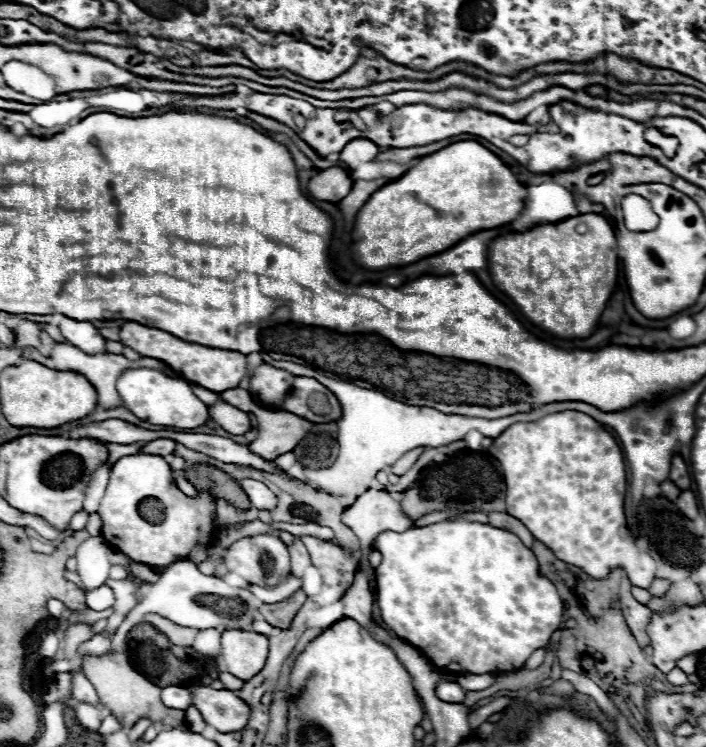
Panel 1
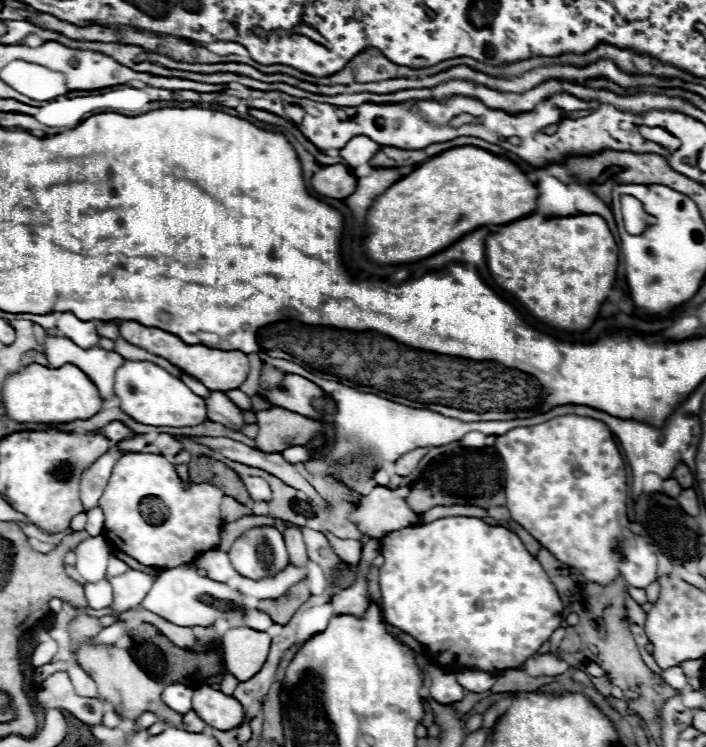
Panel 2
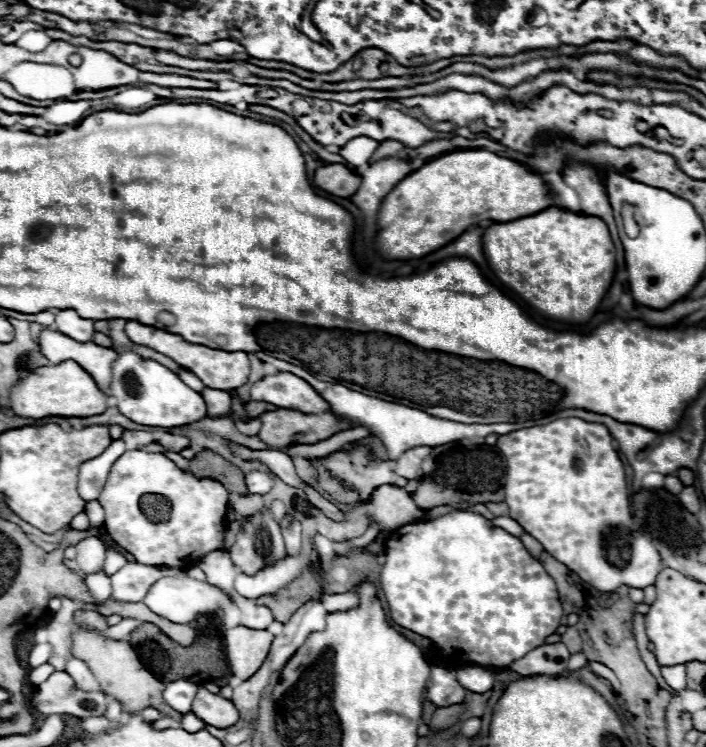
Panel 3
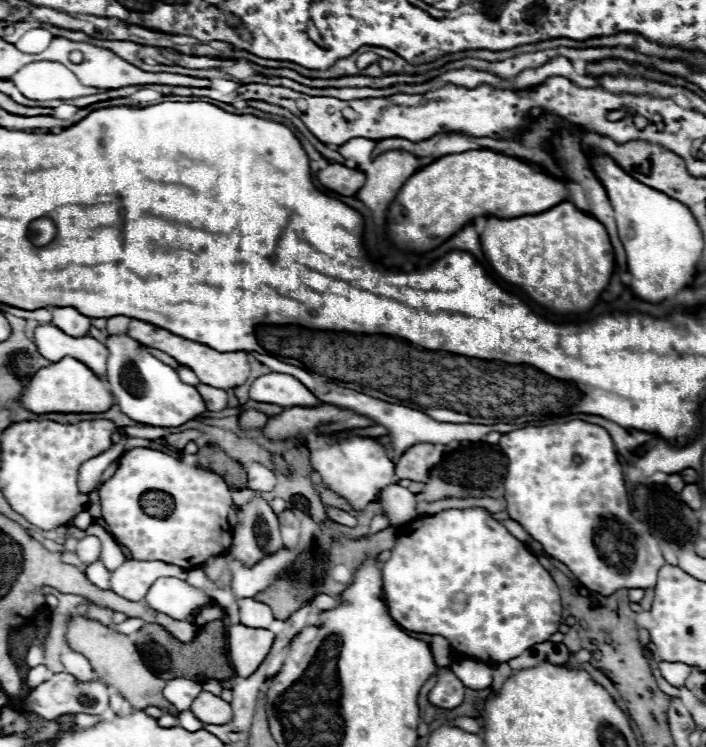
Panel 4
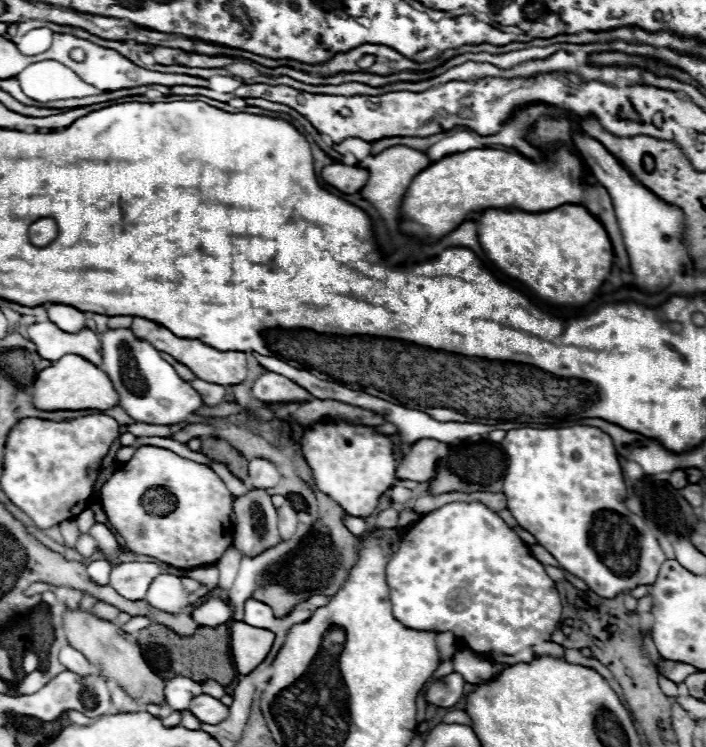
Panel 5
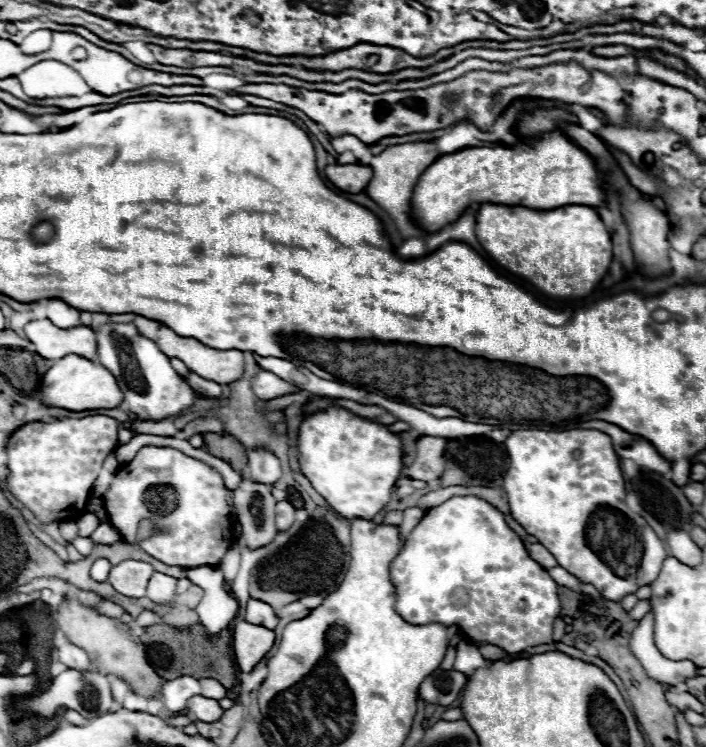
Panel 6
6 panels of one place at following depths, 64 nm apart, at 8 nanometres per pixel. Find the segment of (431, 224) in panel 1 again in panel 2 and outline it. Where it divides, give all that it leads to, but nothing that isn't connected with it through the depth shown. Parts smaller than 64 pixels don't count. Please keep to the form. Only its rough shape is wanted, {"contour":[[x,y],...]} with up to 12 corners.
{"contour":[[454,146],[366,214],[368,260],[428,258],[536,208],[508,160]]}

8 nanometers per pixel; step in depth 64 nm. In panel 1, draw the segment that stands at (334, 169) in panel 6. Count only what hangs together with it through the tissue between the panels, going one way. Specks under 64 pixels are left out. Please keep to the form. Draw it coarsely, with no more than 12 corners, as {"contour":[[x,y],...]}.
{"contour":[[332,166],[308,182],[312,198],[340,202],[352,190],[346,170]]}

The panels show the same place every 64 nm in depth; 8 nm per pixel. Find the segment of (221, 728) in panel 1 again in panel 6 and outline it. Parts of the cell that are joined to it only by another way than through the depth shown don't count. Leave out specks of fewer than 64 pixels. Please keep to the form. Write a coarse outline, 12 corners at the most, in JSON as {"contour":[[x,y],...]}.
{"contour":[[190,698],[188,710],[200,722],[216,722],[224,710],[216,700]]}

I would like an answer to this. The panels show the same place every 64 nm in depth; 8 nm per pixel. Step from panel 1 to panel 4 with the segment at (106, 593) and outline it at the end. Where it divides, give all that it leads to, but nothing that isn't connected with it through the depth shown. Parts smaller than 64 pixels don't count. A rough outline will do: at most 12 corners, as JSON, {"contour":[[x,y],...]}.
{"contour":[[102,562],[86,568],[86,578],[100,590],[110,588]]}

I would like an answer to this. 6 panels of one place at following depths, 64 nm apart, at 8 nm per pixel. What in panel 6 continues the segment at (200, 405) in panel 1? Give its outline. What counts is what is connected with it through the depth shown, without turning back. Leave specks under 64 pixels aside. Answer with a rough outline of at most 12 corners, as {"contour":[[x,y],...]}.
{"contour":[[132,322],[96,330],[100,364],[138,420],[172,420],[196,392]]}

